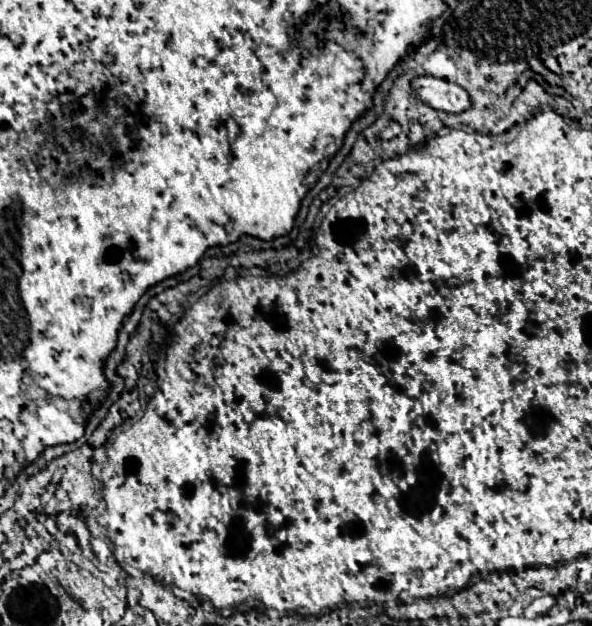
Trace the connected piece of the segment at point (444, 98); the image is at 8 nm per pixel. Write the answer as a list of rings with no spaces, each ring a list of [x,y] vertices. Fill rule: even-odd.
[[[421,75],[411,81],[411,87],[415,89],[417,97],[425,105],[431,105],[433,109],[439,109],[439,111],[461,113],[471,105],[467,91],[455,83],[445,81],[445,79]]]

